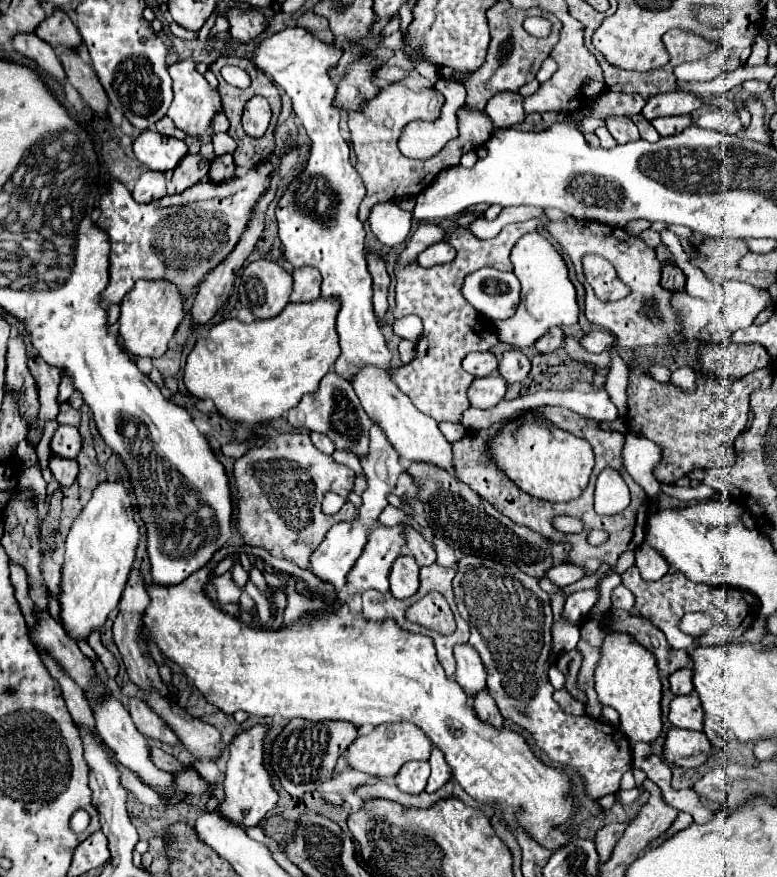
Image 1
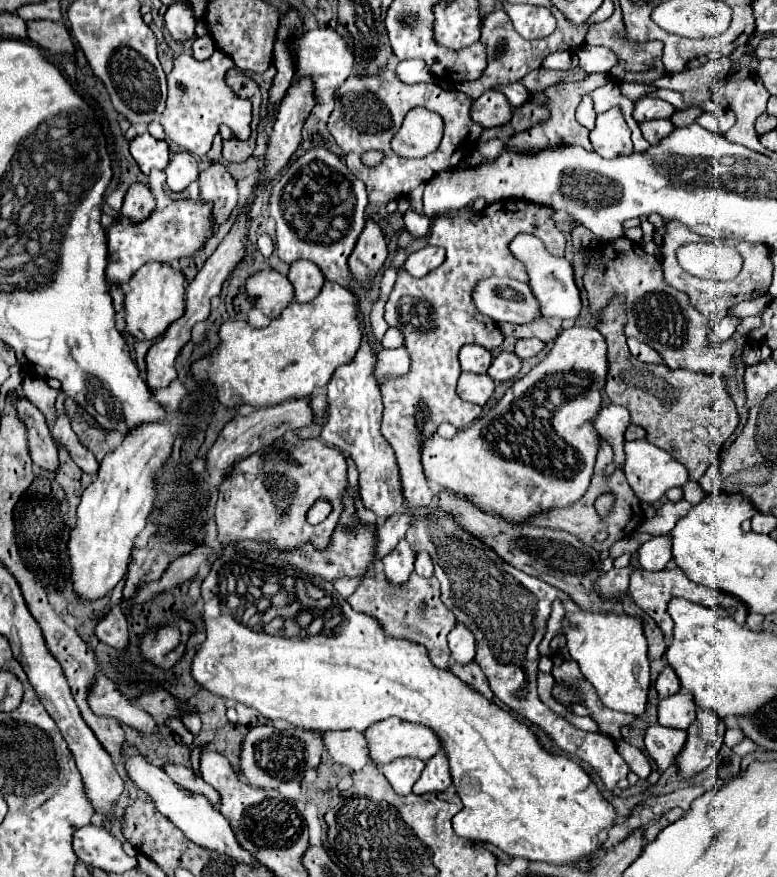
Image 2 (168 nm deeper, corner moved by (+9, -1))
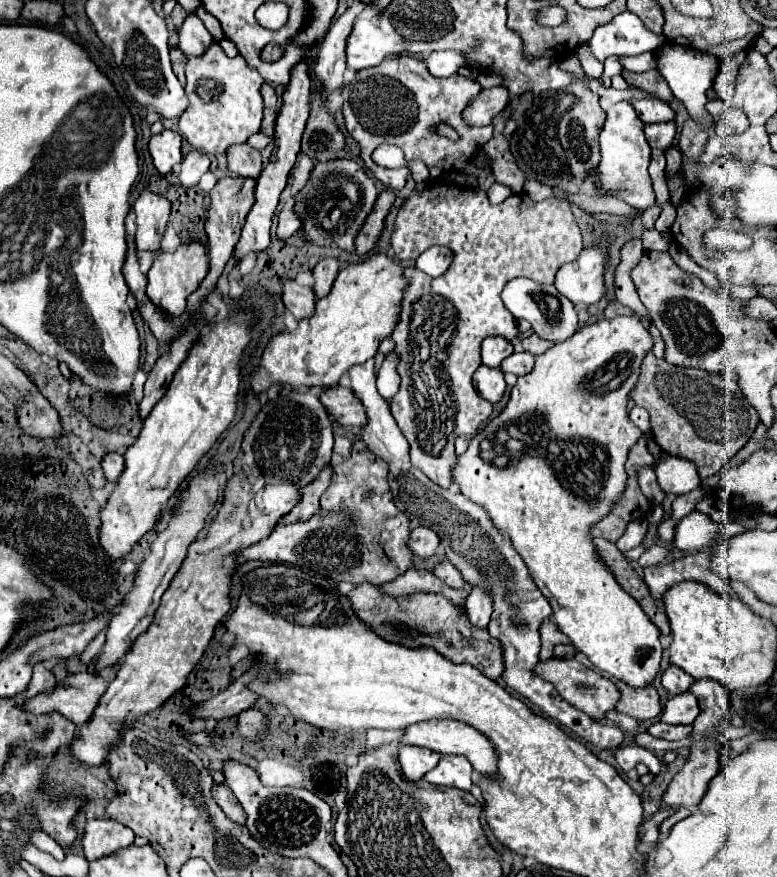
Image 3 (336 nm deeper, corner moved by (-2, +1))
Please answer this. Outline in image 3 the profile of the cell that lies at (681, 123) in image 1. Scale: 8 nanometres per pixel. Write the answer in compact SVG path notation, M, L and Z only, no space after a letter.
M664 122L664 124L648 124L644 126L646 140L652 148L658 150L668 150L672 146L674 134L676 134L676 124L674 122Z

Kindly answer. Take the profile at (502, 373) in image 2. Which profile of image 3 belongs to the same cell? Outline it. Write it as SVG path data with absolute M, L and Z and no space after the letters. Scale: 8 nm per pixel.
M514 352L500 364L502 372L512 372L516 376L524 376L532 372L532 368L534 368L534 356L530 352Z

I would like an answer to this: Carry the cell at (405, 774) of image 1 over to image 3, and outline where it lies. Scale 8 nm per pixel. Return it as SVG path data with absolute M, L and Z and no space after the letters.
M402 744L398 760L400 760L404 776L408 780L412 780L412 782L418 782L418 780L424 778L426 772L430 772L438 764L440 754L438 752L430 752L430 748Z

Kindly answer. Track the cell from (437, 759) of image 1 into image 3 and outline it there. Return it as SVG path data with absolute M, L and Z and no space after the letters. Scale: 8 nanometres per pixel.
M442 756L438 766L424 778L434 786L454 786L460 790L470 790L472 764L464 756Z

